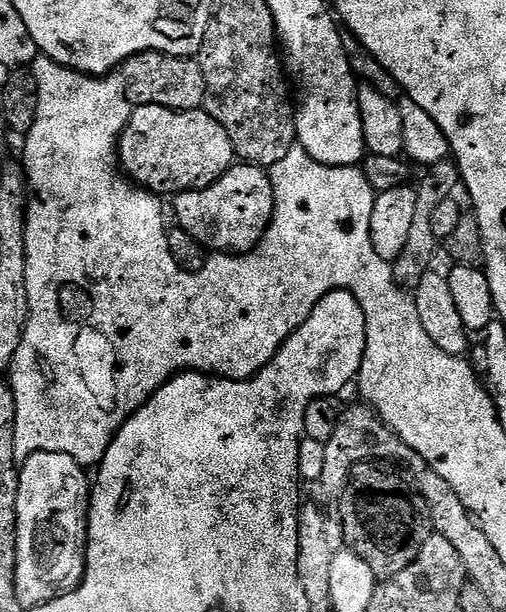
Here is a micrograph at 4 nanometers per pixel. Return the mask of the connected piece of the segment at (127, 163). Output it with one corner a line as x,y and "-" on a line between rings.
139,104
131,111
128,126
118,141
118,159
121,171
135,185
163,198
215,184
236,164
228,130
209,112
177,112
155,104

